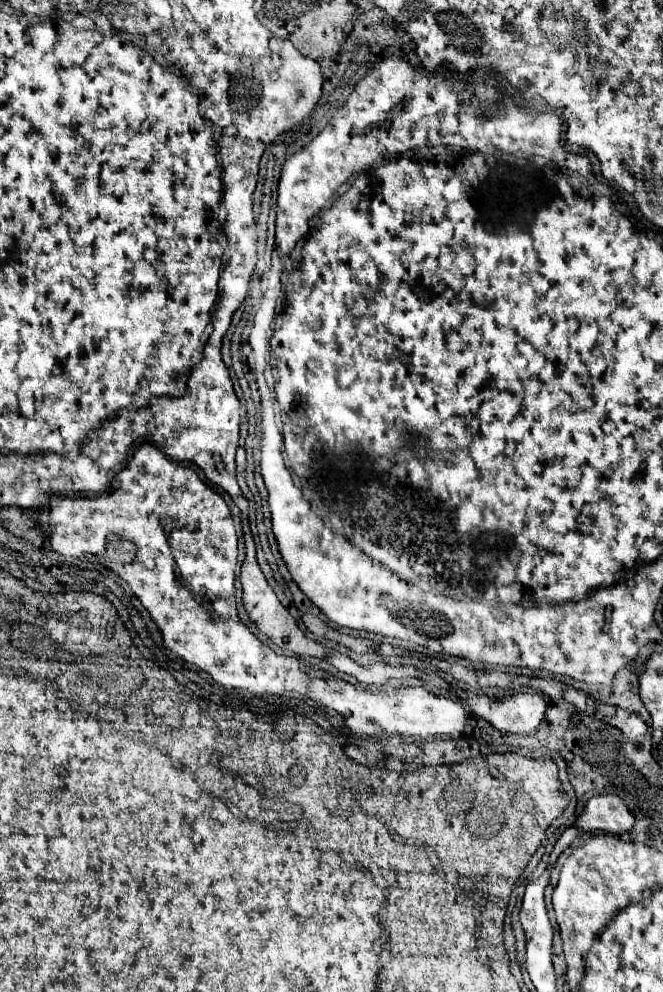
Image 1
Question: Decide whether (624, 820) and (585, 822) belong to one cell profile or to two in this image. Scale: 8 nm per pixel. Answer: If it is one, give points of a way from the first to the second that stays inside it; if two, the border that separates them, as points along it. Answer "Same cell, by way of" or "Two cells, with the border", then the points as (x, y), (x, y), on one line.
Same cell, by way of (611, 817)

